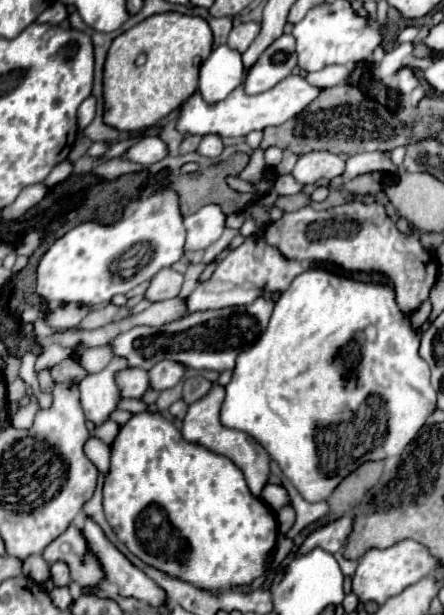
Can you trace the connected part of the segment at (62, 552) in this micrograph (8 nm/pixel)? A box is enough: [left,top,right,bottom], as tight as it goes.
[42,524,104,588]

